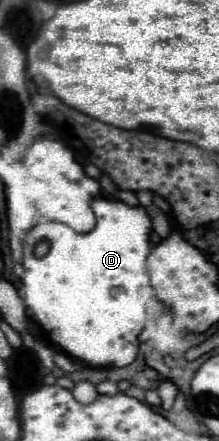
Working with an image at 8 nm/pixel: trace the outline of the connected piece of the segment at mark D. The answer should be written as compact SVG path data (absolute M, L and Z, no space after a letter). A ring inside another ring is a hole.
M97 198L93 202L93 212L97 216L97 226L89 234L79 234L73 228L59 222L39 222L25 236L23 244L23 300L27 308L33 312L37 322L49 330L63 352L73 358L85 360L91 366L127 366L135 360L139 348L139 332L145 326L147 318L147 300L151 296L149 274L145 266L145 258L151 250L149 234L151 234L151 218L145 208L131 208L121 200ZM49 238L49 254L43 258L33 256L33 248L39 240Z

